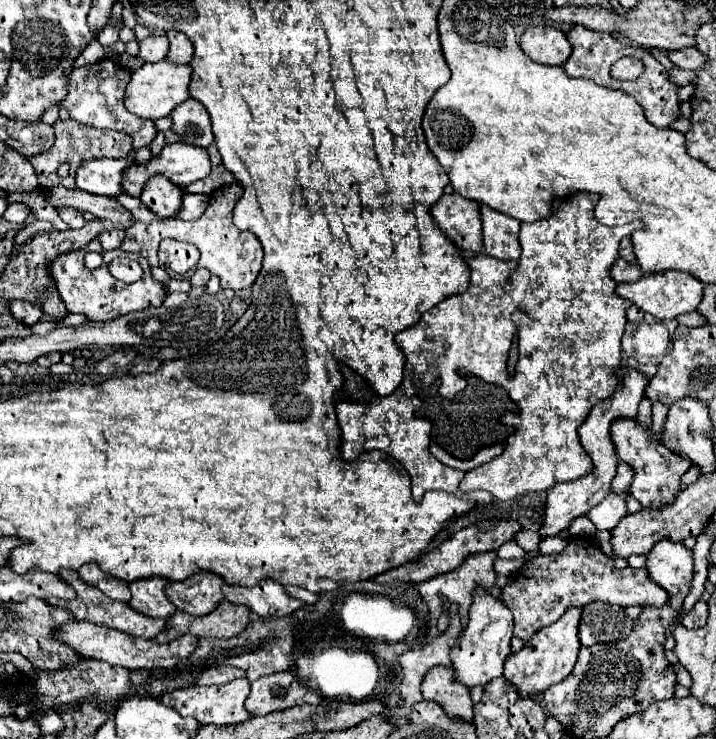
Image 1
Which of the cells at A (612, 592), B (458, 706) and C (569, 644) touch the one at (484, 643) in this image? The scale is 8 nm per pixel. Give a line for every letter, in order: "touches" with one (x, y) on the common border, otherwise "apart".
A: touches (511, 613)
B: touches (457, 678)
C: touches (504, 663)

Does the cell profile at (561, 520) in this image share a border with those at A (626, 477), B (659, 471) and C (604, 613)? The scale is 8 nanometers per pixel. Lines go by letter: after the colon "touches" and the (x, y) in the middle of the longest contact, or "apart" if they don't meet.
A: touches (614, 475)
B: touches (610, 433)
C: apart

